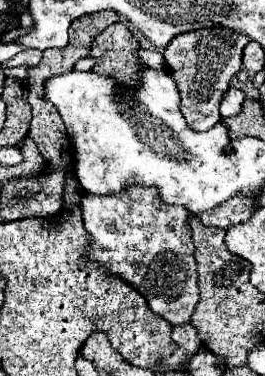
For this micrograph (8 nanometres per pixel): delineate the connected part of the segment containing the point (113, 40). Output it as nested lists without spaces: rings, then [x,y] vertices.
[[[118,22],[94,38],[90,54],[100,60],[92,70],[106,72],[114,76],[122,86],[134,88],[138,86],[136,72],[144,68],[134,56],[136,48],[138,42],[134,34],[122,22]]]

